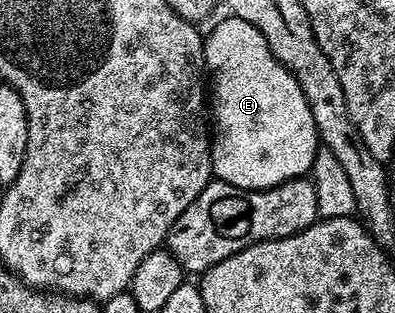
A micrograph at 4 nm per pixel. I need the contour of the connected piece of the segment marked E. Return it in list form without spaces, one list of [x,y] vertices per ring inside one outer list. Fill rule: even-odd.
[[[224,16],[224,19],[213,28],[204,38],[204,65],[207,77],[210,79],[210,114],[214,119],[214,133],[212,139],[212,172],[219,181],[234,184],[243,190],[269,190],[286,180],[303,178],[309,173],[314,164],[314,156],[321,149],[320,133],[314,124],[314,112],[310,112],[310,104],[306,96],[302,96],[302,88],[298,88],[298,80],[282,65],[270,52],[270,44],[266,44],[266,36],[254,28],[254,24],[246,24],[246,20]]]

